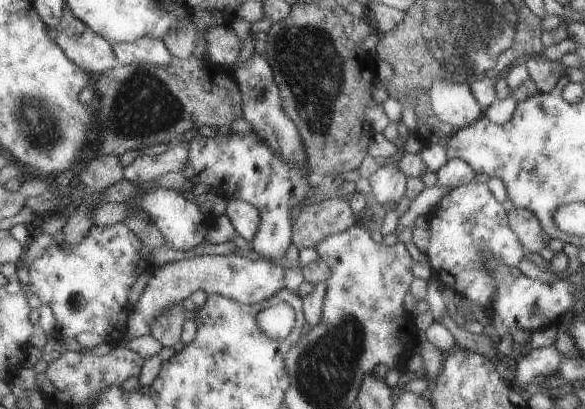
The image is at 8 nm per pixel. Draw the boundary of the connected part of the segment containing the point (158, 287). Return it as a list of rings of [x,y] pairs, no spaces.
[[[233,252],[227,255],[201,256],[187,253],[184,259],[151,268],[148,277],[144,292],[131,310],[127,339],[150,335],[159,315],[166,313],[174,305],[188,303],[189,296],[196,290],[203,290],[208,295],[221,294],[245,305],[255,305],[272,298],[286,286],[282,266],[267,260],[251,260]]]

